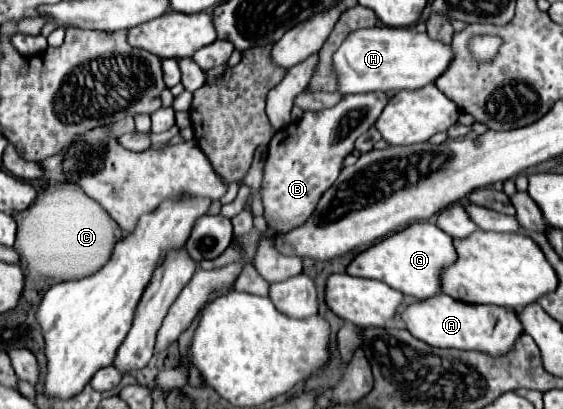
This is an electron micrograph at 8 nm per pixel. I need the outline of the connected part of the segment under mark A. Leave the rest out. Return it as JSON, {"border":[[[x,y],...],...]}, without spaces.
{"border":[[[437,294],[427,300],[419,300],[409,304],[401,320],[405,322],[405,328],[419,340],[437,346],[437,348],[461,348],[461,350],[481,350],[491,356],[505,354],[513,348],[515,340],[521,336],[523,328],[517,320],[515,310],[493,306],[493,304],[465,304],[459,300],[453,300],[447,294]]]}

